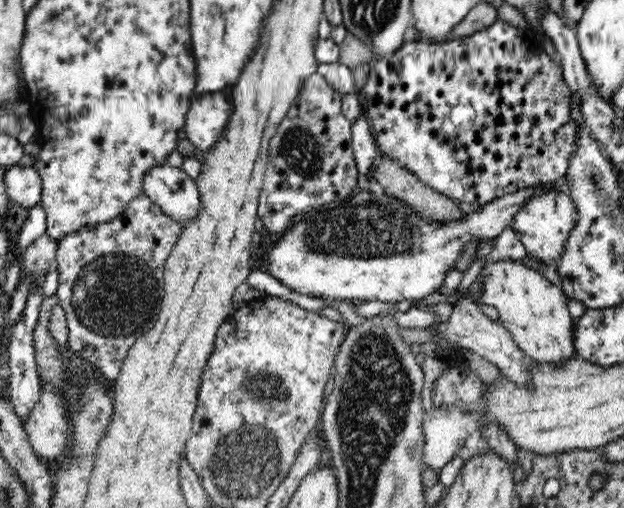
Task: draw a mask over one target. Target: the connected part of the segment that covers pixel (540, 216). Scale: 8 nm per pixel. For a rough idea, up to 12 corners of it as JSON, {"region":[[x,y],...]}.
{"region":[[567,191],[527,202],[511,226],[529,260],[559,270],[577,205]]}

